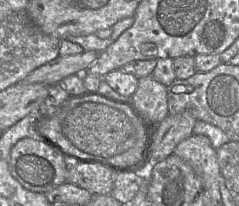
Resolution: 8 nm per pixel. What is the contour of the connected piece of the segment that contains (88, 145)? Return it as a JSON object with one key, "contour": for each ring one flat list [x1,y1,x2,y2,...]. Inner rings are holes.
{"contour":[[89,93,69,97,55,114,36,120,33,131,69,157,93,162,103,160,120,166,135,163,140,158,145,141,144,128,128,106]]}

